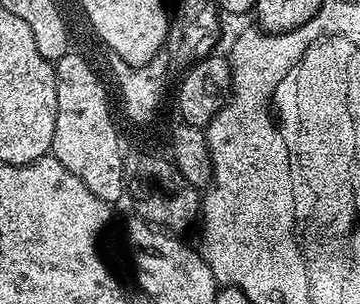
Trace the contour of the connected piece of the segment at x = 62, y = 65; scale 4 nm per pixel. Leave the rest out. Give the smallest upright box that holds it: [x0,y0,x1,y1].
[51,53,127,205]

